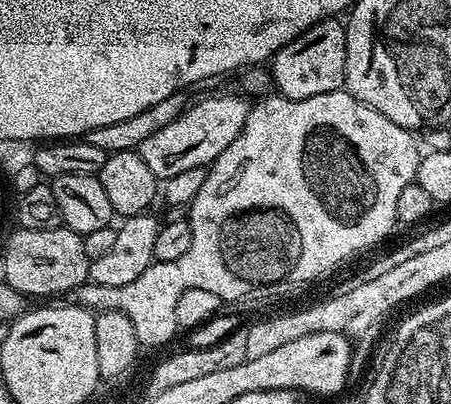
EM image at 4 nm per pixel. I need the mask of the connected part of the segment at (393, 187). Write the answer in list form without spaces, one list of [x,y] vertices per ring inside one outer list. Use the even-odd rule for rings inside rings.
[[[345,89],[321,93],[319,96],[308,97],[307,100],[285,99],[278,93],[259,98],[251,106],[248,117],[244,121],[244,129],[240,129],[236,141],[232,141],[232,145],[228,145],[228,149],[224,149],[224,153],[220,153],[220,157],[216,157],[214,162],[210,164],[200,193],[196,193],[196,197],[188,205],[188,218],[192,225],[191,248],[177,261],[164,261],[163,263],[155,261],[151,263],[150,267],[144,269],[144,273],[140,273],[140,277],[136,277],[136,281],[131,281],[129,285],[102,287],[98,283],[89,281],[81,283],[72,292],[73,302],[77,303],[79,307],[87,307],[89,311],[95,313],[116,310],[126,314],[132,324],[135,325],[136,337],[141,346],[148,349],[148,347],[162,347],[174,334],[179,334],[176,305],[180,305],[180,296],[188,293],[188,289],[209,289],[223,301],[230,301],[230,299],[242,301],[258,286],[274,285],[277,282],[290,282],[294,285],[310,283],[313,279],[318,279],[321,275],[336,270],[345,259],[350,259],[353,255],[358,255],[361,251],[376,246],[393,227],[396,227],[398,223],[396,201],[400,201],[400,193],[404,193],[406,186],[415,182],[418,173],[420,150],[418,151],[418,143],[414,139],[417,138],[411,132],[392,121],[388,121],[388,117],[384,117],[384,113],[376,113],[376,109],[356,101],[356,97],[352,97],[350,92]]]

